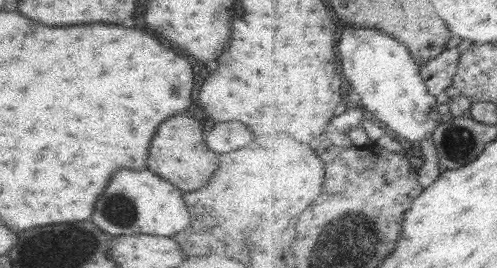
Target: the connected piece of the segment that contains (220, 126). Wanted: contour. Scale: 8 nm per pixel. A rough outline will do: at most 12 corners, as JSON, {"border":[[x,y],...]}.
{"border":[[217,122],[205,136],[211,152],[225,154],[251,142],[239,122]]}

